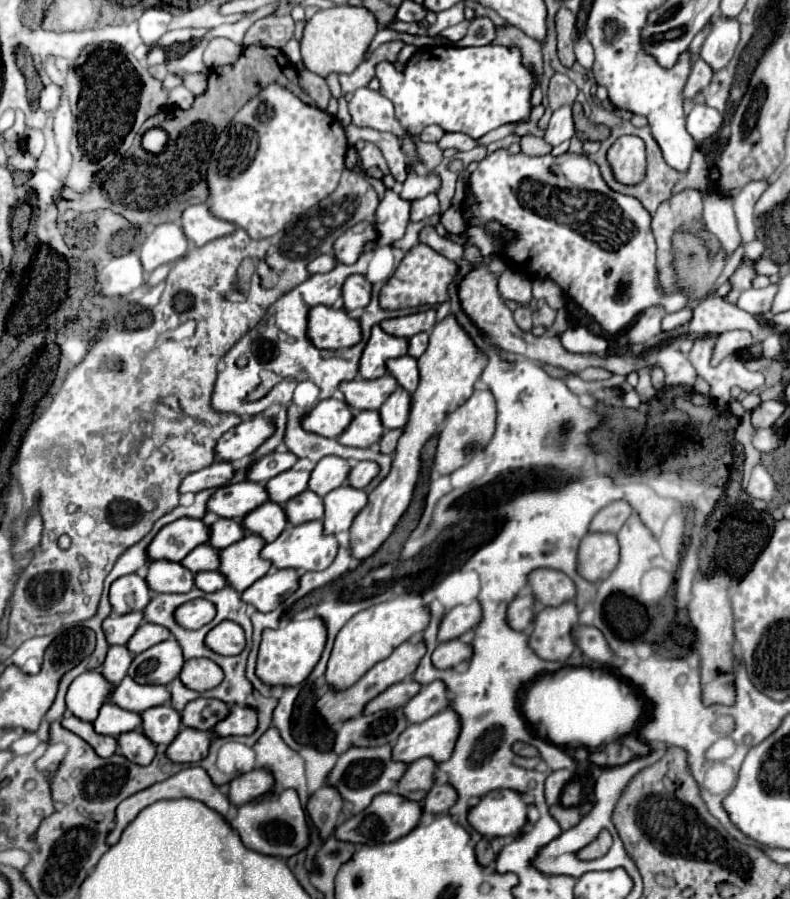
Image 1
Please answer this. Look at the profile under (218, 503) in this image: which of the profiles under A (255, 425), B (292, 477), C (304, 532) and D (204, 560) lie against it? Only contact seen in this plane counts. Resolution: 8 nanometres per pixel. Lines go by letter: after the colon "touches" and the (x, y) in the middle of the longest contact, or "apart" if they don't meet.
A: apart
B: touches (267, 490)
C: apart
D: apart

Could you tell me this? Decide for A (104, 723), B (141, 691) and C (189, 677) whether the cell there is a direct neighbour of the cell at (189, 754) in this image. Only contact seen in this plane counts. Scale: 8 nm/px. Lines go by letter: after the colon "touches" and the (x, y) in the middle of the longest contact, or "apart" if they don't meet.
A: apart
B: apart
C: apart

